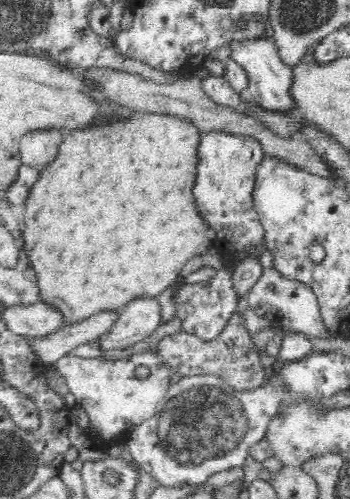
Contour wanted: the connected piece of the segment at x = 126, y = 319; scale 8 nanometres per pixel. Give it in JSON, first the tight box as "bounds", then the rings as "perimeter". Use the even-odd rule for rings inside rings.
{"bounds":[102,296,164,350],"perimeter":[[[160,296],[136,298],[126,305],[110,333],[102,334],[102,350],[123,349],[156,333],[164,322]]]}

